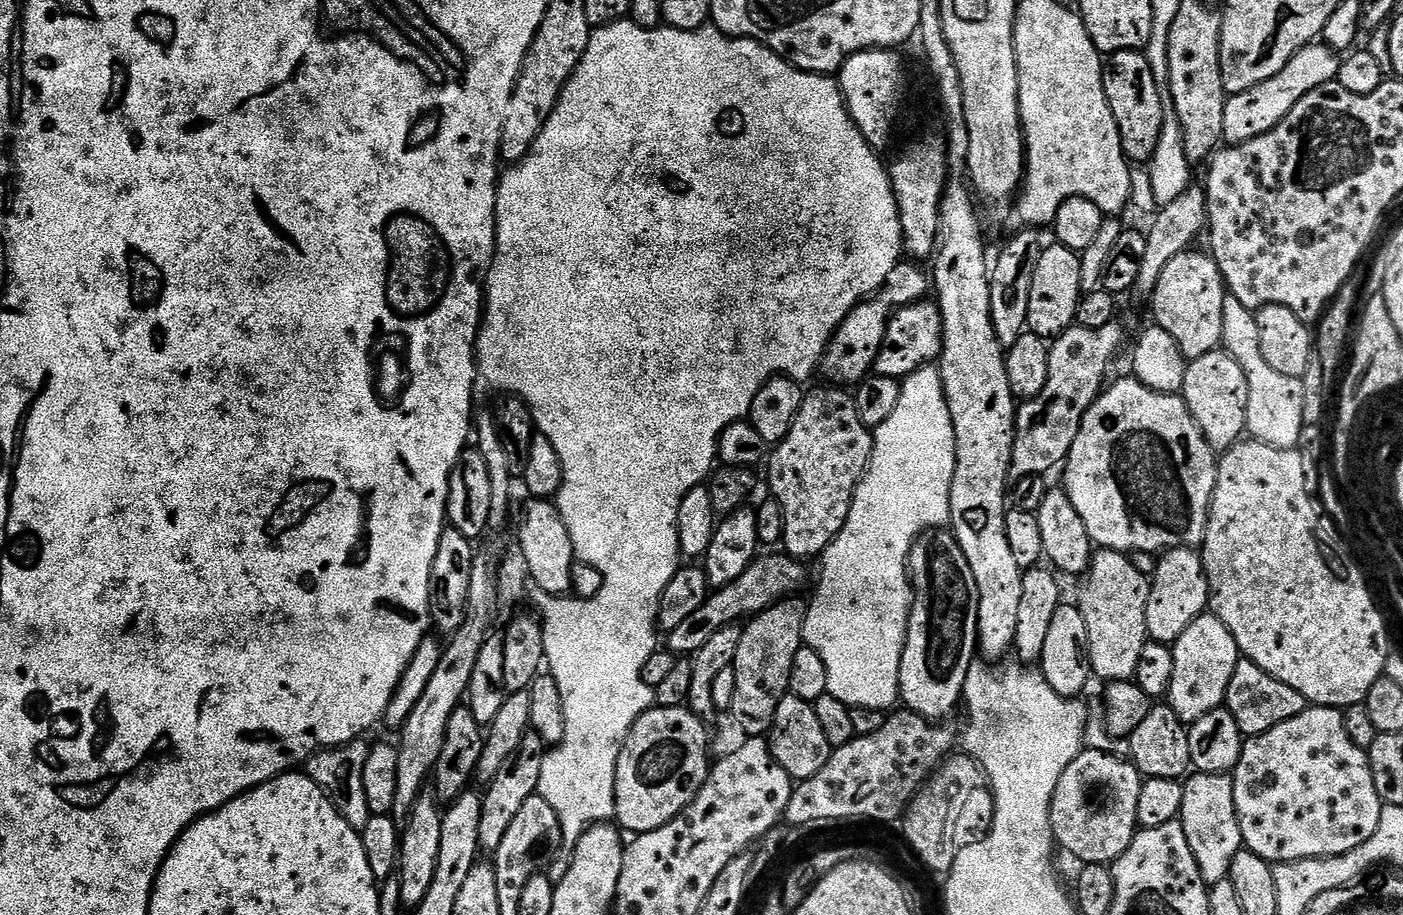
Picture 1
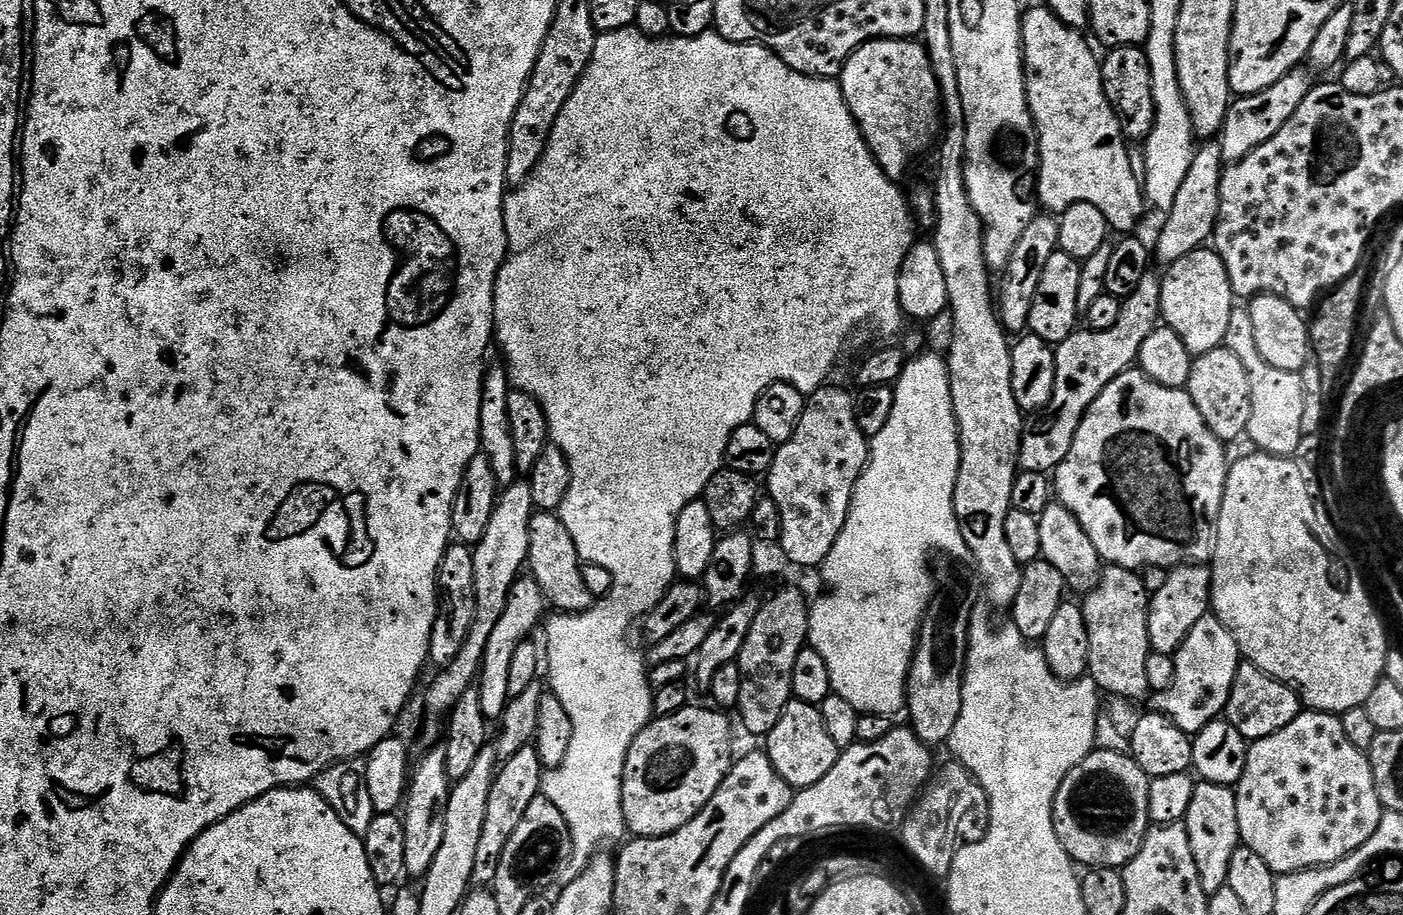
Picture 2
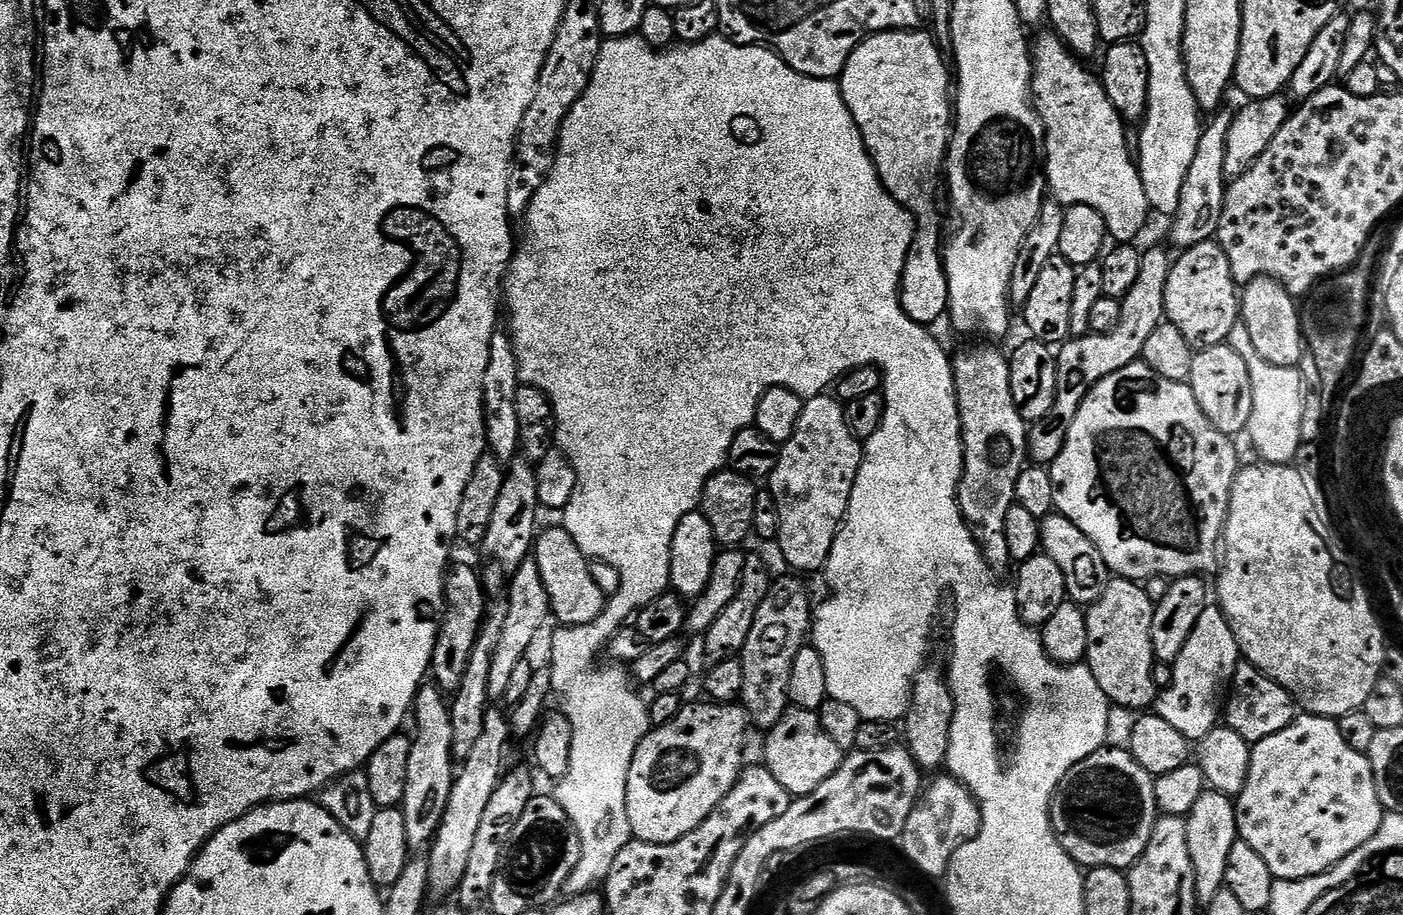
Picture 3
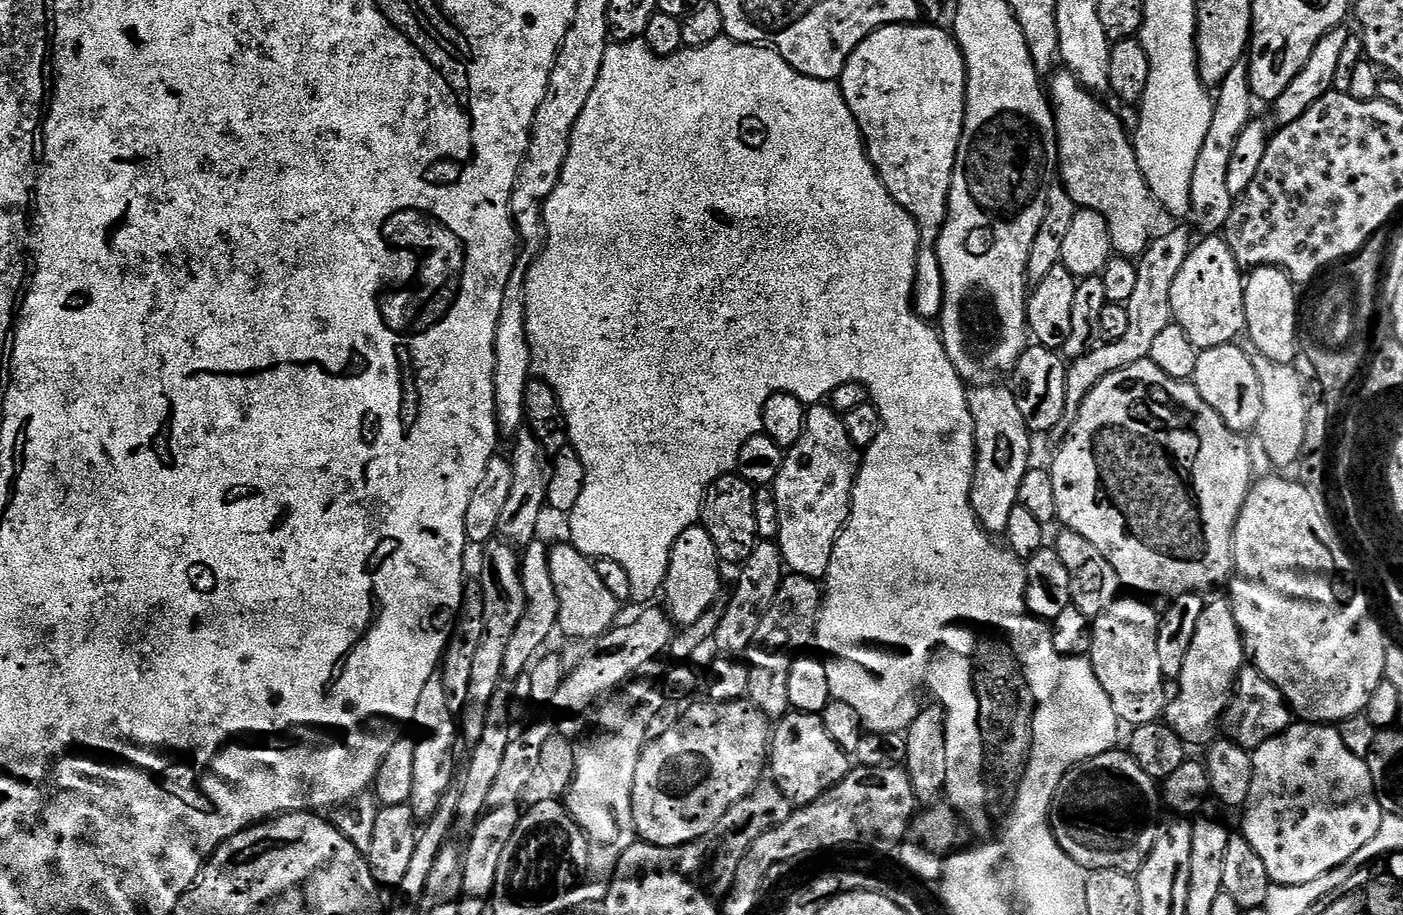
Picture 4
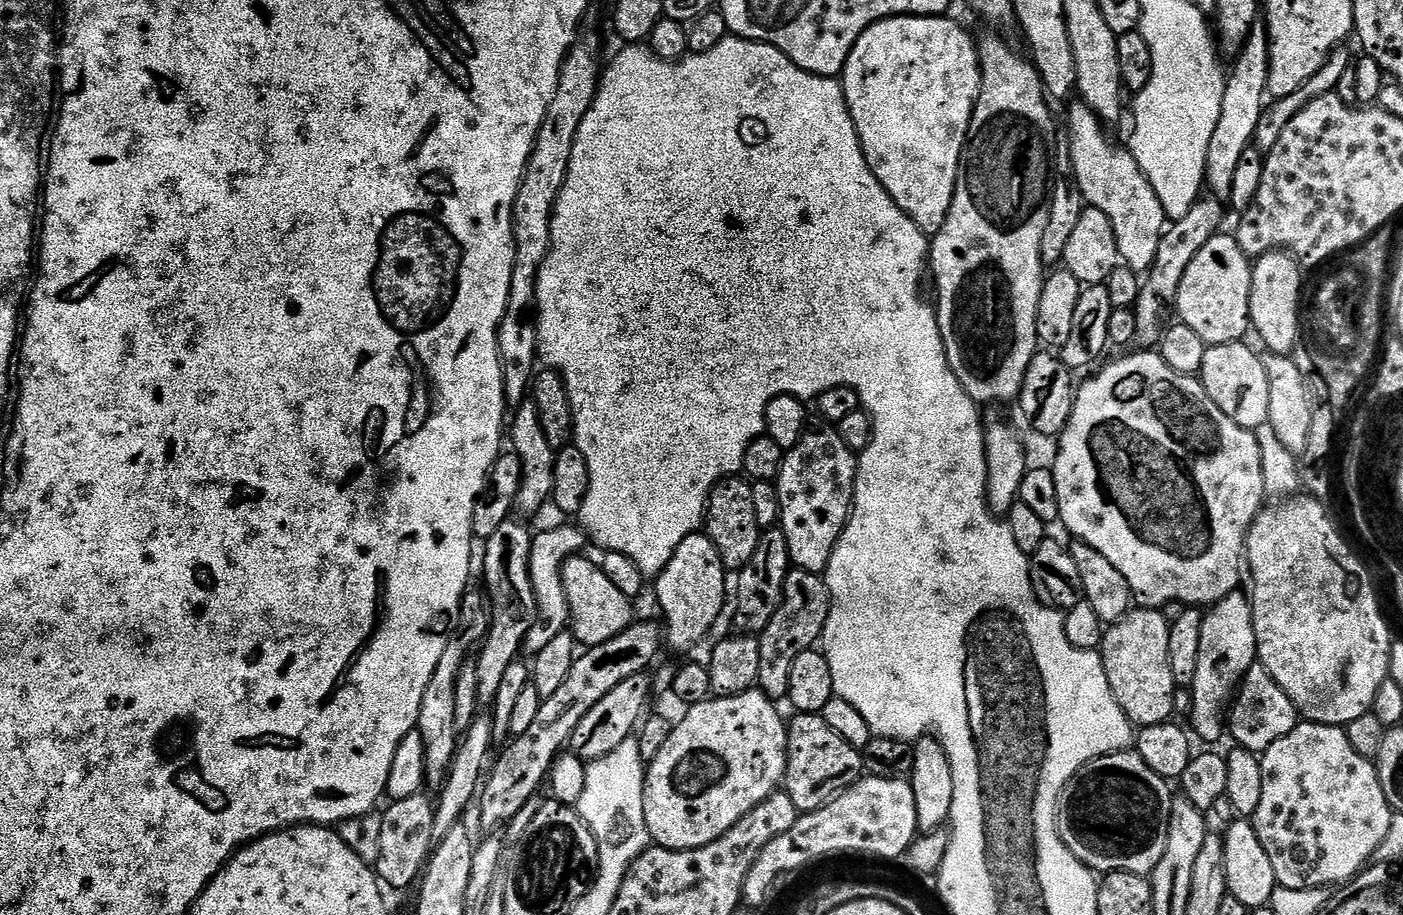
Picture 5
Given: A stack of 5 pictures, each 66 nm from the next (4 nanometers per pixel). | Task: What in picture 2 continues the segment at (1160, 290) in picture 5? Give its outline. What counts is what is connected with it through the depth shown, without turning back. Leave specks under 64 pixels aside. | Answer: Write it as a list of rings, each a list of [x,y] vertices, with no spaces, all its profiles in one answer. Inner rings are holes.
[[[1159,275],[1144,276],[1135,292],[1121,303],[1118,322],[1114,322],[1110,330],[1077,330],[1055,345],[1056,373],[1052,397],[1025,423],[1020,439],[1020,468],[1023,471],[1048,474],[1055,470],[1066,454],[1070,454],[1074,434],[1078,434],[1078,426],[1088,413],[1088,407],[1110,382],[1114,382],[1114,378],[1118,378],[1118,374],[1129,371],[1136,364],[1146,334],[1153,332],[1161,319],[1160,282]]]

